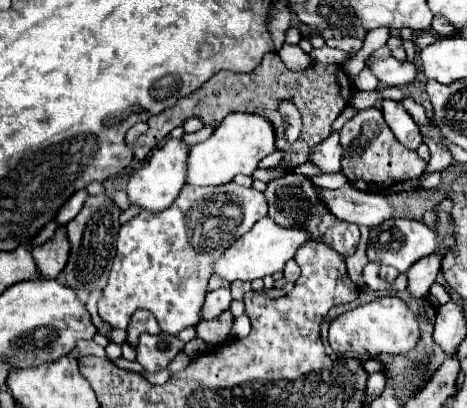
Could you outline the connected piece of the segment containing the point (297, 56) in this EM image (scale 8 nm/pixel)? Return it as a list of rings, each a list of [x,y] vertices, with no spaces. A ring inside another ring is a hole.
[[[284,44],[278,54],[288,70],[304,70],[308,64],[304,58],[304,52],[300,50],[298,44]]]

